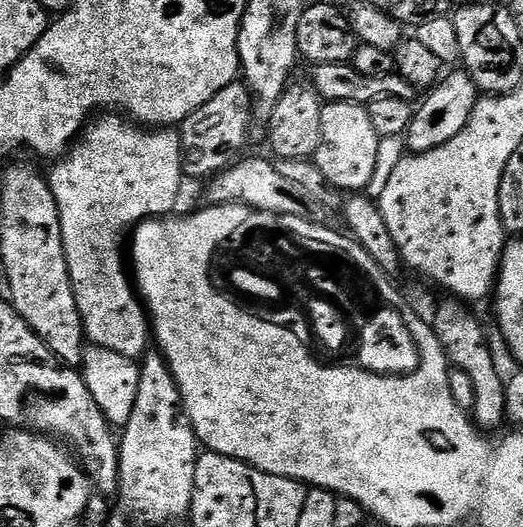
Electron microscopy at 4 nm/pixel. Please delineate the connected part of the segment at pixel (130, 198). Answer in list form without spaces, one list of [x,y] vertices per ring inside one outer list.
[[[102,114],[93,122],[87,123],[84,131],[79,135],[76,143],[67,151],[66,155],[57,161],[58,164],[51,172],[48,172],[48,183],[52,194],[56,198],[58,207],[58,217],[60,218],[60,230],[62,231],[62,241],[64,242],[64,258],[68,262],[68,278],[72,282],[72,294],[76,294],[76,310],[80,310],[82,319],[82,330],[85,339],[91,345],[102,347],[104,350],[115,351],[124,357],[141,361],[152,344],[152,329],[148,319],[148,313],[128,275],[128,268],[122,265],[122,235],[129,233],[131,229],[142,223],[143,220],[151,218],[166,218],[175,211],[178,204],[178,195],[182,192],[182,137],[174,130],[151,130],[145,126],[139,126],[129,119],[118,114]]]

